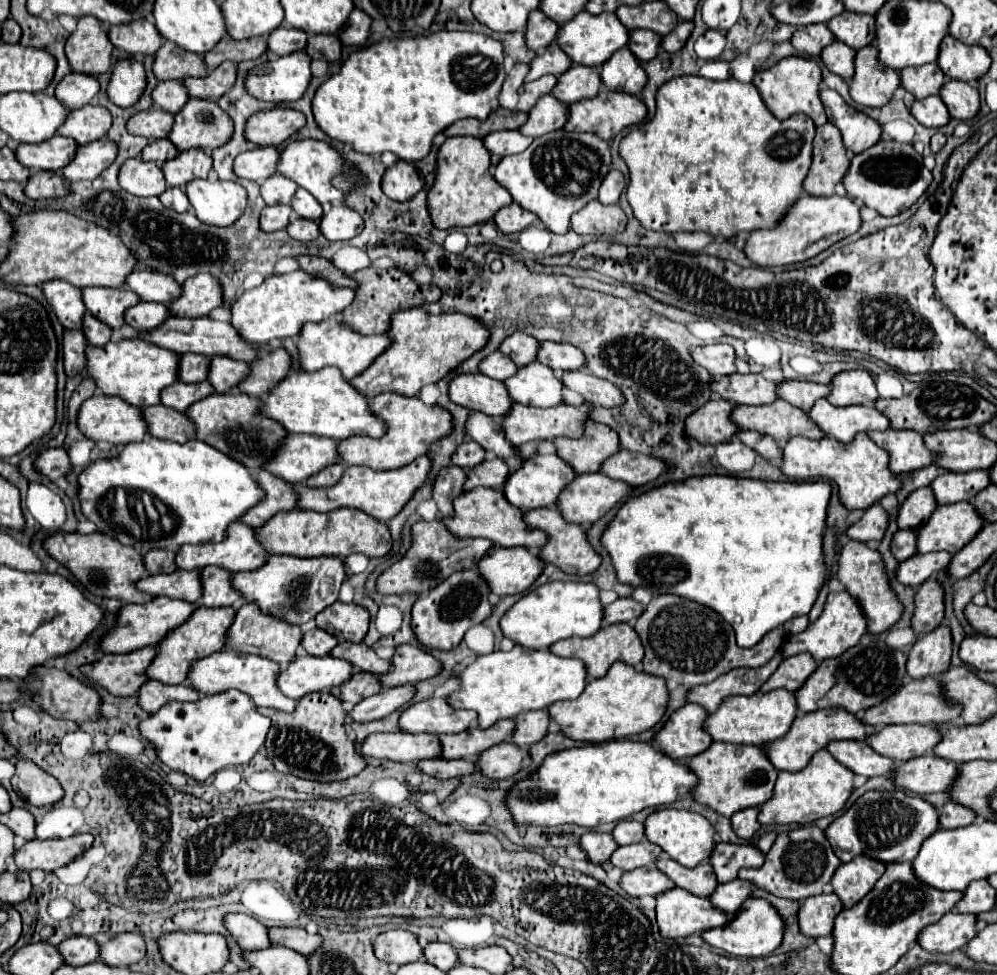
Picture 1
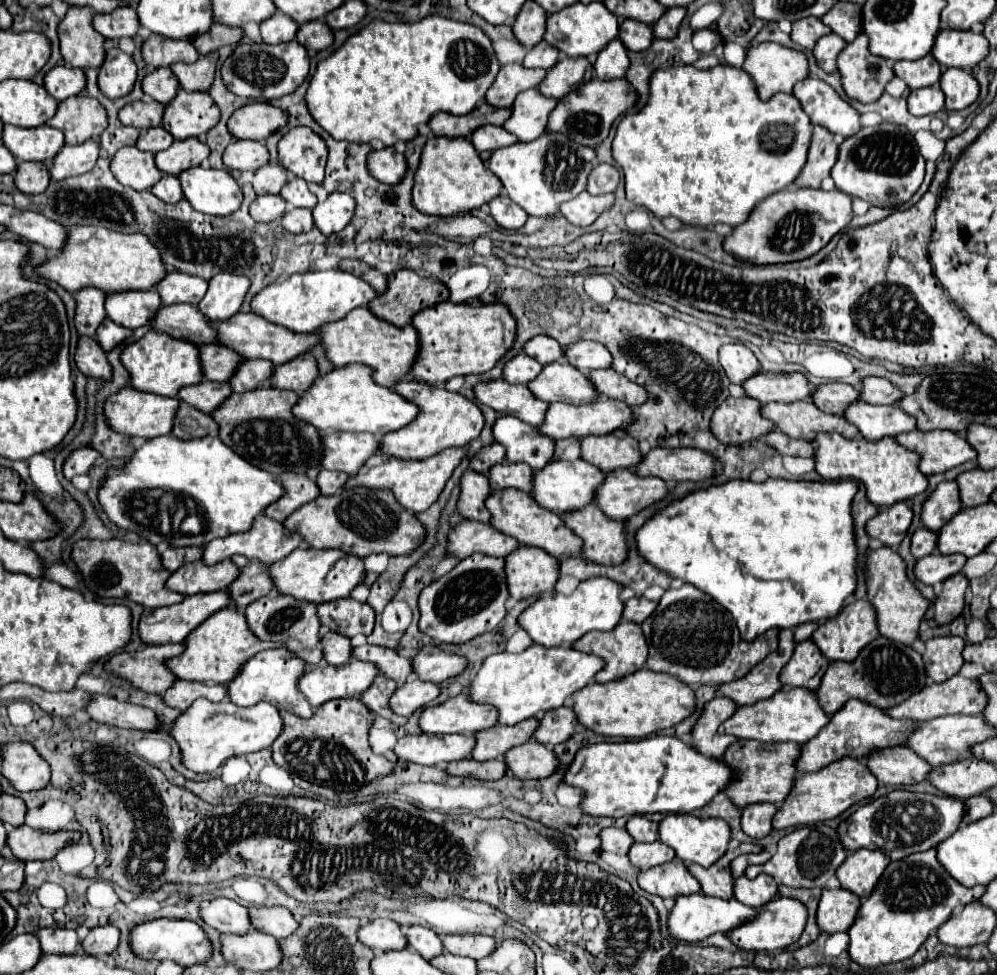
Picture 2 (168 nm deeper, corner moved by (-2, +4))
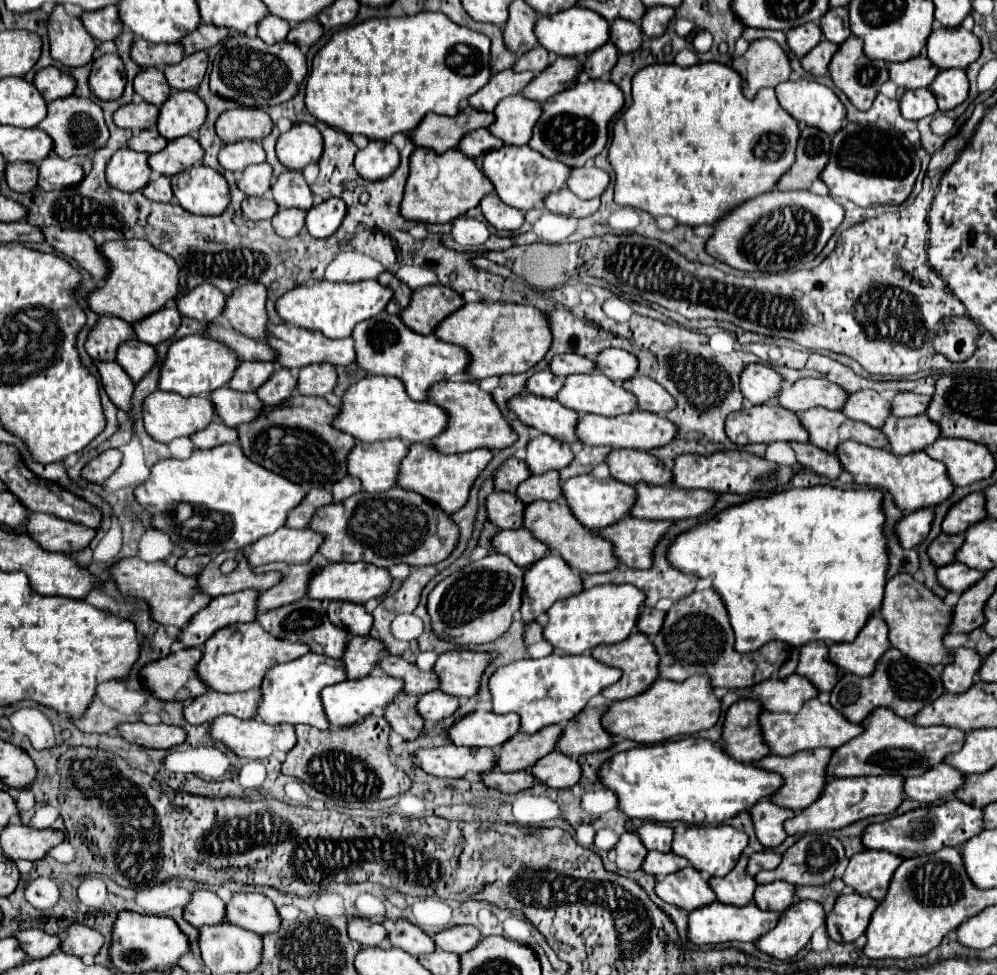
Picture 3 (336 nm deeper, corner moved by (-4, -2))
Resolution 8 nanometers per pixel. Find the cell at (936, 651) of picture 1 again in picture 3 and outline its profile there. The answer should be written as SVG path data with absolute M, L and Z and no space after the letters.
M955 648L951 650L951 656L953 662L943 666L943 674L941 674L943 686L947 692L953 694L965 692L975 682L973 678L981 666L981 658L975 650L969 648Z

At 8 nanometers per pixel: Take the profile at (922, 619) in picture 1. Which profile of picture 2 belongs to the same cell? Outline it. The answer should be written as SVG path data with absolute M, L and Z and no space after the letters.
M963 572L945 580L943 592L935 600L935 622L937 624L949 624L963 612L967 586L969 586L969 578Z

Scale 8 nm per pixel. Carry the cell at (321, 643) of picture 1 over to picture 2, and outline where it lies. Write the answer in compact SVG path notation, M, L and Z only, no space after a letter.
M329 632L323 636L323 650L325 650L325 660L331 664L331 666L343 666L351 660L351 640L343 634L337 634L337 632Z

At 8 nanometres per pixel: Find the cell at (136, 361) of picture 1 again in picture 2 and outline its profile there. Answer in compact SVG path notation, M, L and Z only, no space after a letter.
M155 330L147 332L145 338L125 348L121 360L131 374L131 386L141 392L177 396L183 386L199 384L205 378L199 346L195 346L193 342L173 338L171 334L165 332L155 332Z

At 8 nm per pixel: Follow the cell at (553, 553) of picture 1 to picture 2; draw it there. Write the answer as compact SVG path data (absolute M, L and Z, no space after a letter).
M595 504L571 512L565 524L583 538L581 556L597 564L621 564L627 558L625 524L621 520L611 520Z

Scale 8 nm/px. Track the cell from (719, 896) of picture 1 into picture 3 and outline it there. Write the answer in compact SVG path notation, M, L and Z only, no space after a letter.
M771 882L755 888L753 902L761 910L783 912L793 902L793 892L795 892L795 886L787 882Z

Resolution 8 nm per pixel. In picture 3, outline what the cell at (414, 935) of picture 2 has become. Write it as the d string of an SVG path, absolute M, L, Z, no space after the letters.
M397 920L397 928L389 934L389 942L411 956L421 956L427 952L435 952L435 942L423 930L407 920Z

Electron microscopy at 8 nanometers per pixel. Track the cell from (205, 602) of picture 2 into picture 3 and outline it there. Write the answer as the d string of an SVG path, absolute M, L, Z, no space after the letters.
M243 590L237 594L217 596L211 600L203 612L197 612L187 624L187 628L179 630L177 640L187 646L203 646L209 636L213 636L219 628L237 624L237 622L251 622L257 614L257 590Z

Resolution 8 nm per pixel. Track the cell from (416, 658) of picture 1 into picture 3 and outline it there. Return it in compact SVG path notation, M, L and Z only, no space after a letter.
M467 650L443 652L433 666L433 672L439 678L439 690L457 698L475 696L479 690L479 678L491 658L491 654Z

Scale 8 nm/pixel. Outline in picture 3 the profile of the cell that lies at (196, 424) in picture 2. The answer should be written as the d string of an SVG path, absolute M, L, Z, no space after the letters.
M213 420L207 428L203 428L203 432L195 432L195 436L191 436L191 442L195 448L213 448L219 444L237 442L237 432L225 426L221 420Z

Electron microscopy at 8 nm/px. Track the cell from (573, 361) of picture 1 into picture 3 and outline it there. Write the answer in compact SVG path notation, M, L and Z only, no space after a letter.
M605 348L597 354L595 366L599 372L603 372L609 380L613 382L623 382L629 380L635 374L637 360L633 354L619 350L619 348Z

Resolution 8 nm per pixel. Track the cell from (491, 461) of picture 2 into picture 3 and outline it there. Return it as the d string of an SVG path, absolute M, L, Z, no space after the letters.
M511 456L493 474L493 486L495 486L495 490L513 492L519 482L523 482L525 478L529 478L529 474L531 472L527 470L525 462L523 460L517 460L515 456Z

